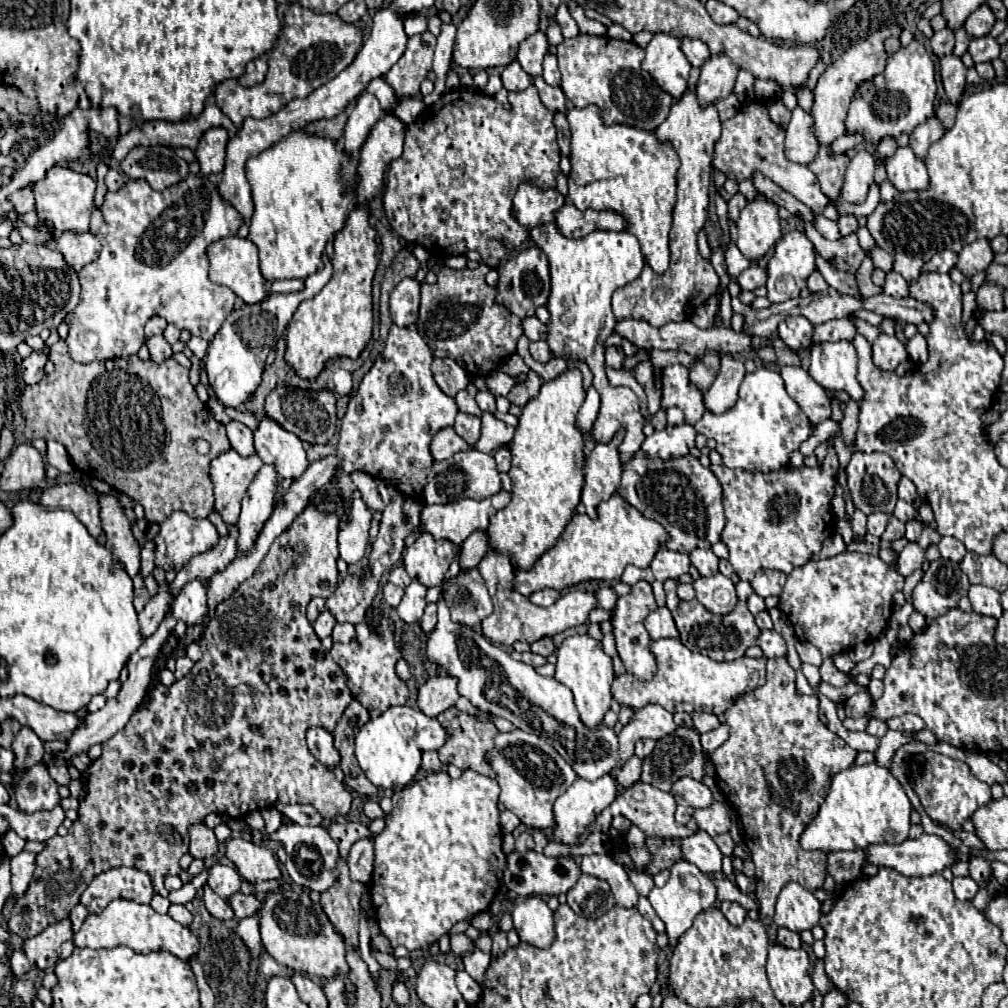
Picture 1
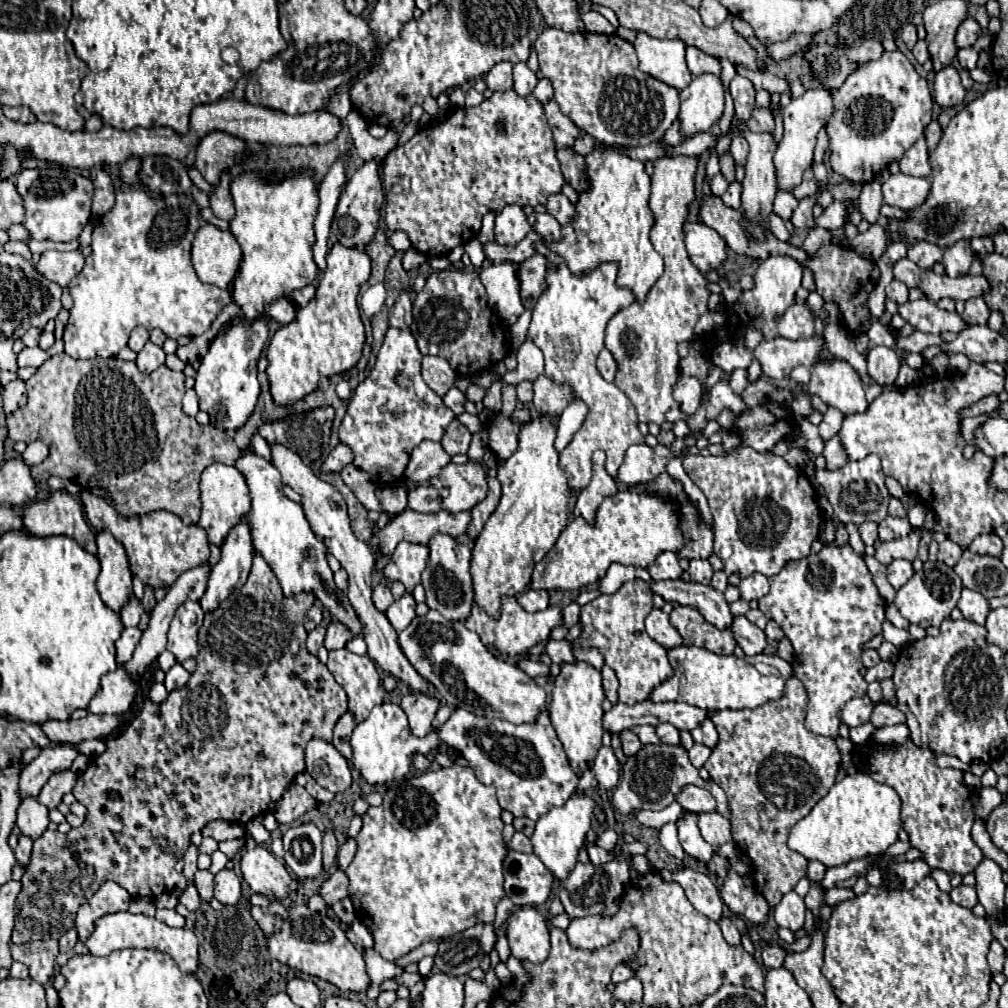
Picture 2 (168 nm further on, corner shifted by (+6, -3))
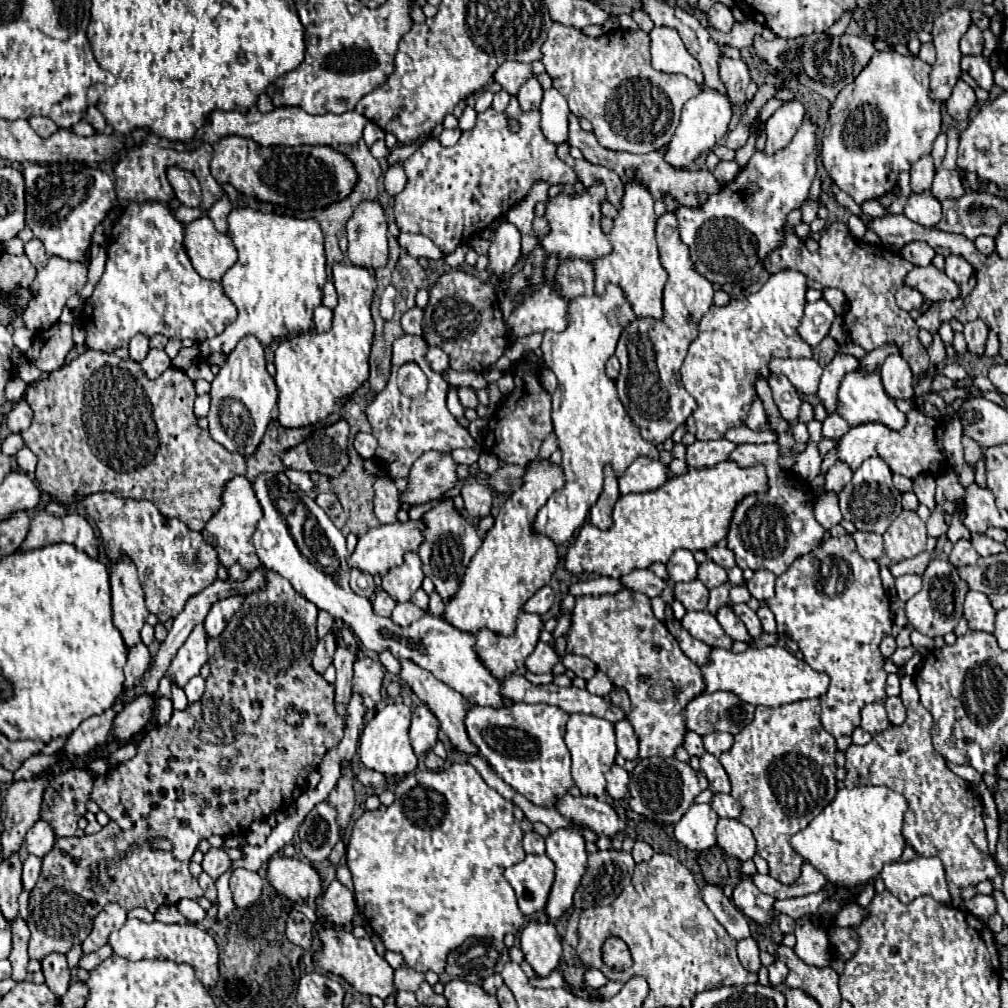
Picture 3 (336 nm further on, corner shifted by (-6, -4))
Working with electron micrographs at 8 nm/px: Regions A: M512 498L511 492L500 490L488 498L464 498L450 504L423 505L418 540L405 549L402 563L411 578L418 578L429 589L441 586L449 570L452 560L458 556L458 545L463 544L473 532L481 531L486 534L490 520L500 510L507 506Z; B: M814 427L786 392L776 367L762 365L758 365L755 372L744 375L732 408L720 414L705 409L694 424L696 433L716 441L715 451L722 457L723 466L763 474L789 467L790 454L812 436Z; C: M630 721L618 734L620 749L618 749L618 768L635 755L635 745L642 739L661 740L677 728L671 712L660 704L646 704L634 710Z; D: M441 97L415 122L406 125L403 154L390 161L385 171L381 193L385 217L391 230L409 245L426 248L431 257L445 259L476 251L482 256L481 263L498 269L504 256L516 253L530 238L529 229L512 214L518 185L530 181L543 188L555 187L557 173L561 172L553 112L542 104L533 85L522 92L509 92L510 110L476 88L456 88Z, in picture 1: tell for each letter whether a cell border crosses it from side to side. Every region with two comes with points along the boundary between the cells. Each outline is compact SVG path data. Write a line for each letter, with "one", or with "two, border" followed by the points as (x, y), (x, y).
A: two, border (421, 531), (429, 531), (437, 539), (449, 539), (457, 545)
B: one
C: one
D: one

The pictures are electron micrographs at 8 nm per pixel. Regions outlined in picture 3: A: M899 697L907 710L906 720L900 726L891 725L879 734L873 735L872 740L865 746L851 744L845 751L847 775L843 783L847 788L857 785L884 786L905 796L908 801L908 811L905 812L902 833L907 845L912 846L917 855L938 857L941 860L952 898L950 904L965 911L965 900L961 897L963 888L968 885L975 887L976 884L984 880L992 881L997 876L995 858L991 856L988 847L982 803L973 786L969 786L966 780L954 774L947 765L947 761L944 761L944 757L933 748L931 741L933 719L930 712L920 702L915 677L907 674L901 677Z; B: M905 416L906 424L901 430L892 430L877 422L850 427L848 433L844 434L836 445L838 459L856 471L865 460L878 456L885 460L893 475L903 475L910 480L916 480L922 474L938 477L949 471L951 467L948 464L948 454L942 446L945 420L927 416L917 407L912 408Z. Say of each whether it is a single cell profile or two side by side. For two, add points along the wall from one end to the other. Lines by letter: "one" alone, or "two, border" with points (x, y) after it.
A: one
B: one

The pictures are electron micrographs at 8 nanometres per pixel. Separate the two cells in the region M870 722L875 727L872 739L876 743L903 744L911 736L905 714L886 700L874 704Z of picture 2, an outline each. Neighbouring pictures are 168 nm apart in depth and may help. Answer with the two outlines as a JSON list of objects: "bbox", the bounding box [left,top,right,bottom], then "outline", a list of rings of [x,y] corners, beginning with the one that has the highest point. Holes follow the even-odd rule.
[{"bbox":[870,700,906,728],"outline":[[[880,700],[874,704],[870,722],[875,728],[895,726],[902,723],[906,724],[906,716],[890,702]]]},{"bbox":[873,723,911,744],"outline":[[[905,723],[889,727],[875,728],[873,741],[879,744],[903,744],[910,738],[911,733]]]}]

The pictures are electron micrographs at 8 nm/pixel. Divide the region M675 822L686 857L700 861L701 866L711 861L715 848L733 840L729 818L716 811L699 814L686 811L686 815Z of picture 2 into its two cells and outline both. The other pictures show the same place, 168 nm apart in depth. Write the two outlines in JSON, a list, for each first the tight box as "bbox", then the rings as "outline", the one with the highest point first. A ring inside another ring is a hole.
[{"bbox":[676,811,715,866],"outline":[[[686,811],[684,817],[676,820],[677,832],[680,844],[685,851],[686,857],[700,861],[705,866],[714,855],[715,848],[709,845],[698,827],[699,814]]]},{"bbox":[698,811,733,848],"outline":[[[716,811],[699,813],[698,827],[705,841],[714,848],[733,840],[729,818]]]}]

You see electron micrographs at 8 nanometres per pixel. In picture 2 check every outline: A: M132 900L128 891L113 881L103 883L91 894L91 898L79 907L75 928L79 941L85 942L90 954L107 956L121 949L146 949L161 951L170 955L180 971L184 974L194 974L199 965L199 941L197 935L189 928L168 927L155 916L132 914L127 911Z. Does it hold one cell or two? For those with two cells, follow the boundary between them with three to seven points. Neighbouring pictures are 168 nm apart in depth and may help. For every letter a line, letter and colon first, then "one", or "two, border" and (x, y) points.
A: two, border (126, 911), (120, 910), (104, 914), (94, 924), (93, 930), (85, 942)

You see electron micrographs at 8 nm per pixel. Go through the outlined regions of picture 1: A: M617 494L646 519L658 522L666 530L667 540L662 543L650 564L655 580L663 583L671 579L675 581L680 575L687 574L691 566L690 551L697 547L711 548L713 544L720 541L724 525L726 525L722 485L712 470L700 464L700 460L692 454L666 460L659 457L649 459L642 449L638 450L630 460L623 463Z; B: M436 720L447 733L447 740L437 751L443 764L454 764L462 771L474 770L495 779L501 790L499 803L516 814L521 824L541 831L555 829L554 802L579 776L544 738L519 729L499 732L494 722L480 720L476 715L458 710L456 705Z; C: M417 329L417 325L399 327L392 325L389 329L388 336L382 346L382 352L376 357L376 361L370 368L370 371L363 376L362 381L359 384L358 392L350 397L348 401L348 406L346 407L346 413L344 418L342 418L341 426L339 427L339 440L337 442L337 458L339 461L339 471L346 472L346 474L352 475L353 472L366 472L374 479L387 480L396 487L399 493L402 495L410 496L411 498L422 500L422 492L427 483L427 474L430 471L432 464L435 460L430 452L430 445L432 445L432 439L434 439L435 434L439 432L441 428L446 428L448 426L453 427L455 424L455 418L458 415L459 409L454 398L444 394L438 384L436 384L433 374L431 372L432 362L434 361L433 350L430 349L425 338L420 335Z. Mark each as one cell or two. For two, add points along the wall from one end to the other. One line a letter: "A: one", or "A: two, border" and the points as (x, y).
A: two, border (661, 547), (675, 551), (688, 553)
B: two, border (499, 732), (495, 736), (494, 745), (490, 753), (491, 767), (495, 773), (495, 778)
C: one

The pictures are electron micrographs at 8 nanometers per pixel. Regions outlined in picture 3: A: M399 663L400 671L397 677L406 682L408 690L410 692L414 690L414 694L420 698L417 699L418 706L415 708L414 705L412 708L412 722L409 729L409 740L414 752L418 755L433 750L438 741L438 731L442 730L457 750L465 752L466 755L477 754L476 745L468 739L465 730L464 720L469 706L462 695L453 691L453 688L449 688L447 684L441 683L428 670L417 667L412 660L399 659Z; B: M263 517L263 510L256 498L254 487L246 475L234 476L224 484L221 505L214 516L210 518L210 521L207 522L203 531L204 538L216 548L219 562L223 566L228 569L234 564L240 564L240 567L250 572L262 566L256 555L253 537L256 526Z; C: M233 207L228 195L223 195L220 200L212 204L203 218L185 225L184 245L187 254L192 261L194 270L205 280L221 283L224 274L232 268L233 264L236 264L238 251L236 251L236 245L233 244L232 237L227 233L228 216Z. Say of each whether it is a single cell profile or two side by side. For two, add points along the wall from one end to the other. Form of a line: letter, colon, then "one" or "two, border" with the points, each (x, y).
A: two, border (418, 702), (420, 701), (427, 705), (437, 719), (440, 729)
B: one
C: two, border (206, 213), (214, 227), (218, 231), (226, 233)

